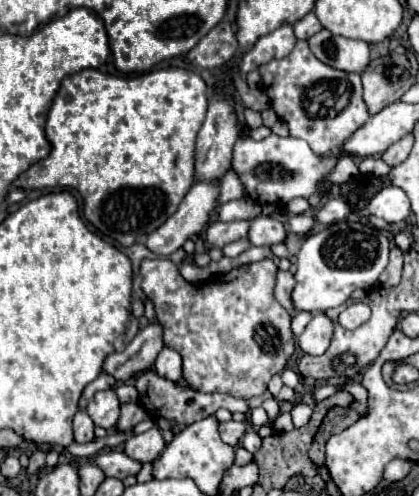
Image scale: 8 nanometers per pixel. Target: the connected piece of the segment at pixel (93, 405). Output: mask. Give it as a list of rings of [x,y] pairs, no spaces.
[[[112,389],[98,391],[88,401],[86,413],[94,421],[94,425],[104,427],[104,429],[112,429],[116,425],[116,421],[118,421],[118,415],[120,415],[120,403],[118,403],[116,393]]]

